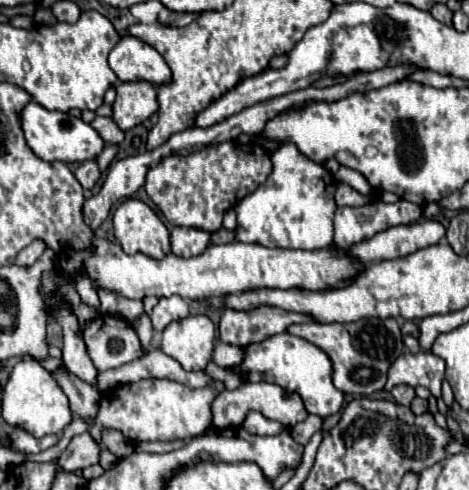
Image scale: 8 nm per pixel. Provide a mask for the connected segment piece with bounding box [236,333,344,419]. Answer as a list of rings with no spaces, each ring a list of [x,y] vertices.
[[[280,333],[262,343],[248,345],[244,363],[236,371],[244,381],[266,381],[280,385],[282,389],[286,389],[286,393],[298,393],[302,397],[302,403],[306,405],[306,411],[322,419],[336,415],[344,403],[344,393],[332,385],[332,363],[328,355],[306,339],[294,337],[290,333]]]

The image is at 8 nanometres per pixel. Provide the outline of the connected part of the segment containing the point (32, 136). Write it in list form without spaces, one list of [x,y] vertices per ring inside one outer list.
[[[34,101],[24,105],[22,111],[18,111],[18,119],[20,119],[22,131],[24,131],[24,137],[26,137],[26,145],[42,161],[82,163],[86,159],[98,157],[102,147],[104,147],[102,137],[90,125],[86,125],[82,119],[70,117],[68,113],[60,113],[60,111],[48,111]]]

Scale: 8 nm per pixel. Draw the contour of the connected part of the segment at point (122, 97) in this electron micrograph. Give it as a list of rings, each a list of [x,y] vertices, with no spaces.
[[[130,81],[116,87],[116,101],[112,105],[114,121],[122,131],[128,131],[158,111],[158,87],[150,81]]]

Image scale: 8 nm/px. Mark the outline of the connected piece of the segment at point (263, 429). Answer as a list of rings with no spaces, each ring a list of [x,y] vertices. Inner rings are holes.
[[[250,411],[242,423],[242,427],[248,431],[248,433],[256,433],[256,435],[276,435],[284,429],[282,423],[276,423],[276,421],[270,421],[266,419],[262,413],[258,411]]]

